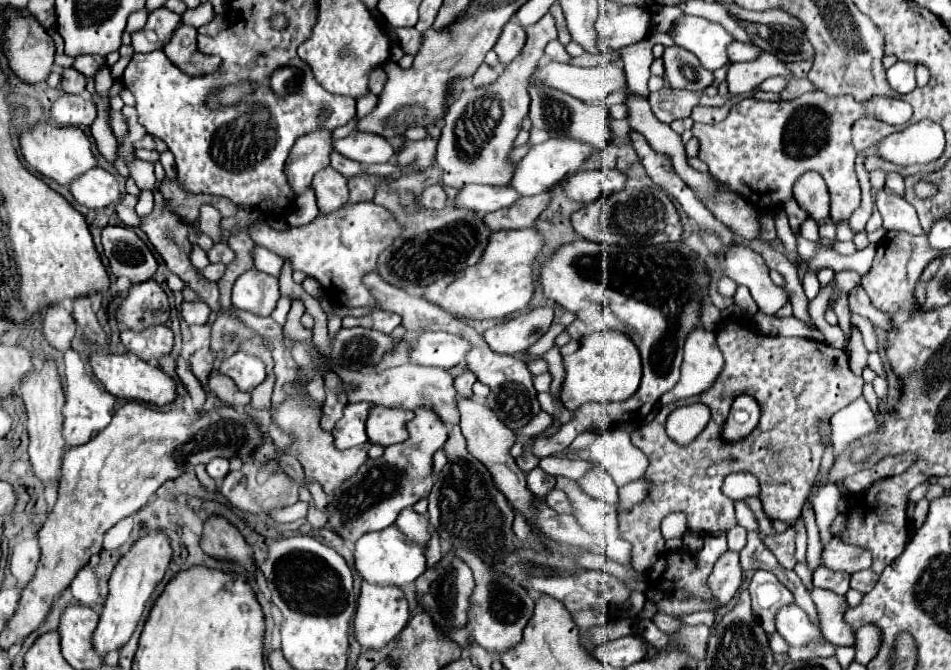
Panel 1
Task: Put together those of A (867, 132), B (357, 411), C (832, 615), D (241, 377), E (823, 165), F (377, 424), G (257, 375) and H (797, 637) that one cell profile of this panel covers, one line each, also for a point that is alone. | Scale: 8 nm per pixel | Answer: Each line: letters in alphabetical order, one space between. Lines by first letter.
A
B
C
D G
E
F
H

